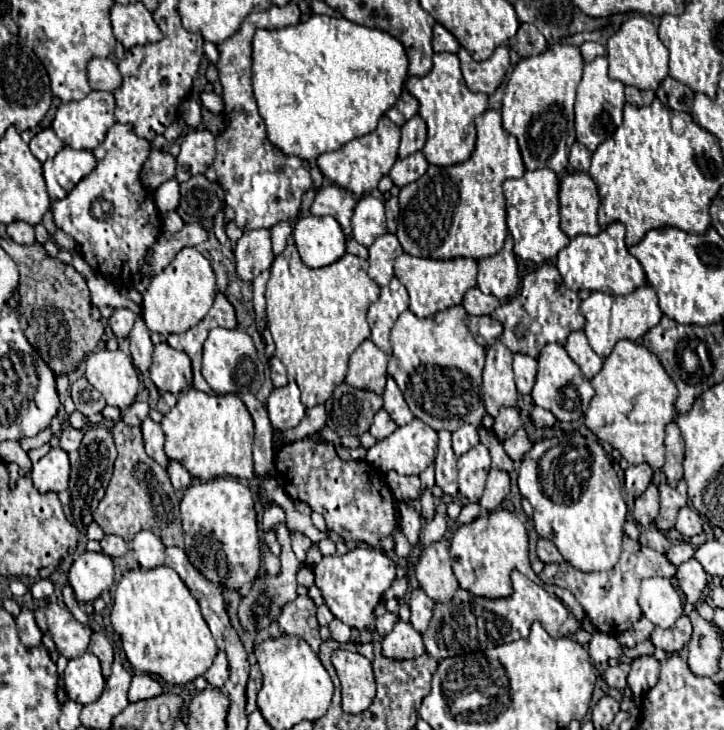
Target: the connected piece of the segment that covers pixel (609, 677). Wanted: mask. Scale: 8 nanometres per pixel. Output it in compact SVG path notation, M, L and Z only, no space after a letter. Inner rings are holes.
M620 662L618 666L610 666L610 668L604 672L606 684L608 684L610 688L616 688L616 690L626 688L628 670L630 670L630 664L626 664L626 662Z

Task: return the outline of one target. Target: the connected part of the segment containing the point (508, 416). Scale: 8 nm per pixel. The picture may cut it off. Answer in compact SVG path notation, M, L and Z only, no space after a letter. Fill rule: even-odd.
M502 408L500 414L494 418L494 434L504 440L504 438L510 438L518 428L522 426L522 420L520 420L520 414L516 408Z

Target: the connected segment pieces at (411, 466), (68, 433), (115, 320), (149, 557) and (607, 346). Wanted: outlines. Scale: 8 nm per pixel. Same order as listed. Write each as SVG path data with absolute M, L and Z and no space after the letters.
M414 418L410 424L396 428L388 438L376 442L368 454L366 460L382 472L398 472L398 474L422 474L426 470L426 466L434 460L436 456L436 446L438 446L438 434L424 422L420 422L418 418Z
M66 426L66 428L62 430L62 434L60 434L60 448L62 448L64 452L74 452L74 450L78 450L80 444L82 444L82 436L84 436L82 430L76 430L76 428L72 428L72 426Z
M128 308L114 310L114 314L108 318L108 324L110 324L112 332L116 334L116 338L126 338L130 334L134 318L136 318L136 314L132 310L128 310Z
M142 530L134 536L132 552L142 568L152 568L152 566L164 564L164 544L160 542L160 536L156 536L148 530Z
M644 284L640 288L636 288L634 292L626 294L626 296L610 296L606 292L592 292L582 304L580 304L580 312L586 318L586 338L588 344L592 346L592 350L606 358L612 350L612 346L626 338L626 340L638 340L640 336L644 336L650 328L654 328L660 318L662 318L662 310L658 306L658 298L656 292L650 284Z

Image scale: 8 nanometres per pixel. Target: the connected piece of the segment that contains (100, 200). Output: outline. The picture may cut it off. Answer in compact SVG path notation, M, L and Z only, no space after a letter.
M116 122L112 126L112 130L108 130L106 140L100 142L92 152L98 160L98 166L92 170L92 174L88 174L88 178L78 182L76 188L66 198L52 202L52 214L54 214L56 226L62 228L66 234L70 234L80 244L82 258L98 274L102 274L108 280L114 280L112 284L116 284L118 288L126 288L130 274L138 272L144 266L144 254L146 254L148 246L152 242L156 242L156 238L160 236L160 230L162 230L160 228L160 214L154 206L152 194L148 194L140 186L140 166L148 158L150 142L132 134L130 126Z

